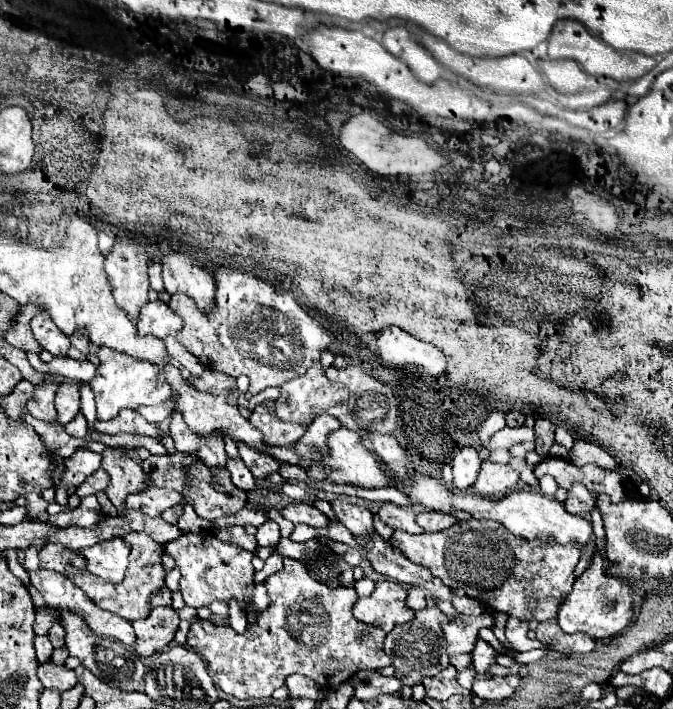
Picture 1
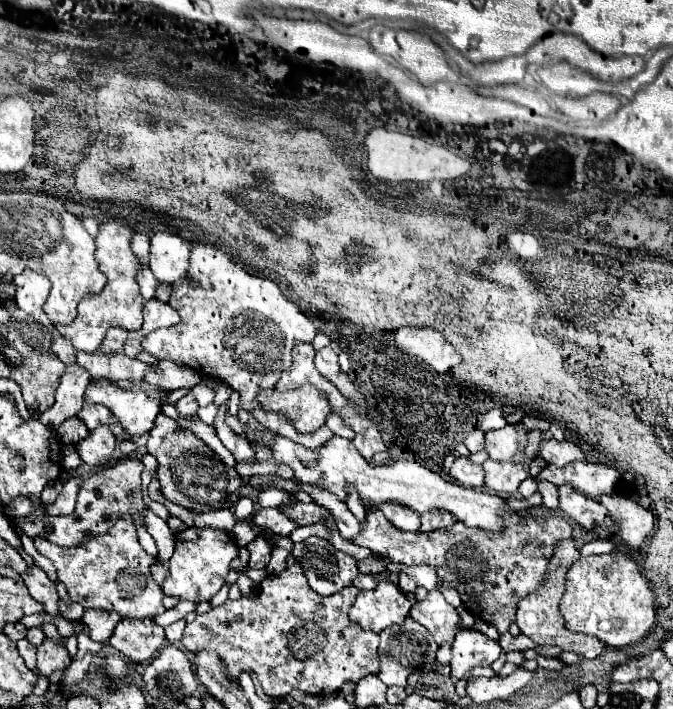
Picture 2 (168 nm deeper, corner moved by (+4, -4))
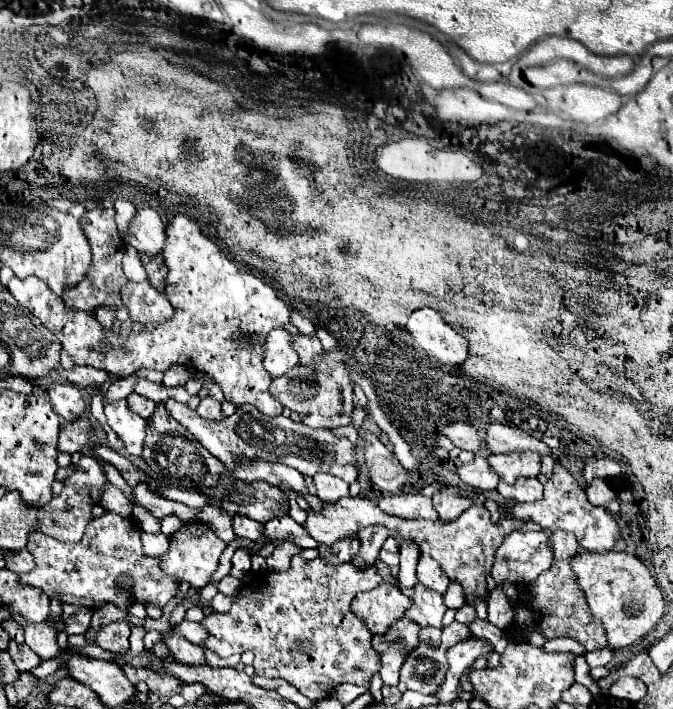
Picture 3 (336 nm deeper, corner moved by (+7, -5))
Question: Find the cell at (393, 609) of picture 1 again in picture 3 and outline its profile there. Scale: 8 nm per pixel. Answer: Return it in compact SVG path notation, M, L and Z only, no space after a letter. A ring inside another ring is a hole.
M381 583L367 593L357 593L351 601L351 611L363 619L367 629L375 635L385 633L409 607L411 599L391 583Z

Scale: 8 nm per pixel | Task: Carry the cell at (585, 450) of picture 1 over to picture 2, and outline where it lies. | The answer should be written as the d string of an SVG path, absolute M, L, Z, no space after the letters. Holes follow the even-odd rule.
M548 440L548 442L540 442L540 452L538 452L540 458L544 458L548 464L554 464L554 466L566 466L570 462L586 462L588 456L586 452L574 444L574 442L556 442L556 440Z

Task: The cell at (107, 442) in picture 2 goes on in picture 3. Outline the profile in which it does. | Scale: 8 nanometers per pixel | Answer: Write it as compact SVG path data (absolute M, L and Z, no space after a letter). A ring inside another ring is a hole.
M85 417L77 419L75 423L65 423L59 431L59 441L57 441L57 451L63 453L81 453L91 447L89 437L93 435L93 429Z

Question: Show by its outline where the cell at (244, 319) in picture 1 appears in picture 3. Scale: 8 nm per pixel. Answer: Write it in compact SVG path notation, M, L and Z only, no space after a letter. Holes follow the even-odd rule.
M175 213L175 217L167 223L165 231L167 231L167 247L163 247L163 257L169 269L165 281L165 293L175 313L167 323L159 327L141 327L135 331L135 323L131 323L131 333L127 337L115 335L113 329L105 331L103 325L93 315L87 315L85 311L67 309L63 299L55 299L47 283L43 283L37 277L27 277L27 279L13 277L7 283L7 291L17 299L21 307L25 309L31 307L31 313L61 341L63 349L73 357L75 365L89 365L119 377L133 375L139 369L165 371L175 363L195 367L199 371L205 371L221 387L225 401L231 401L235 407L251 403L263 415L277 417L283 411L283 405L269 391L271 375L263 367L263 345L271 329L289 323L289 311L291 311L289 305L281 301L267 283L253 277L251 273L241 271L231 259L227 259L227 255L223 255L219 247L211 239L207 239L201 233L199 225L187 215Z

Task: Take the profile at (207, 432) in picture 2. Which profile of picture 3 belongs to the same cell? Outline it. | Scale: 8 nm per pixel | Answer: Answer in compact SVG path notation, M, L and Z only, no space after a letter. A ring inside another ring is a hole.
M132 392L127 397L127 401L130 409L145 419L149 419L149 417L154 413L155 402L135 392Z

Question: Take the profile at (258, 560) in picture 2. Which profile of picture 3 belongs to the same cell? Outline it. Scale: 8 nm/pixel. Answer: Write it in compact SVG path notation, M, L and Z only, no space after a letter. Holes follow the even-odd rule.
M237 549L235 555L233 555L233 559L231 559L231 571L229 571L229 575L241 579L245 573L249 573L249 569L251 569L251 555L245 549Z

